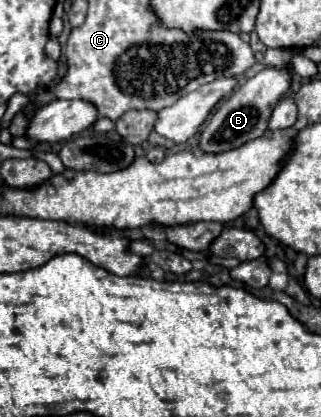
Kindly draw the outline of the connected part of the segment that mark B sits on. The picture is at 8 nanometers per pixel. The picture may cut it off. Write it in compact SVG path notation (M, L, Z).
M267 67L267 69L259 71L255 77L247 79L239 89L233 91L233 95L229 99L225 99L217 107L211 121L201 131L201 139L199 139L201 151L203 153L223 153L223 151L237 149L237 147L245 145L247 141L261 137L267 129L273 107L287 93L289 85L291 85L291 71L289 69Z

